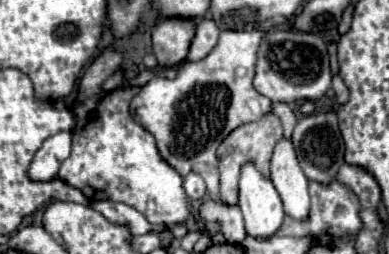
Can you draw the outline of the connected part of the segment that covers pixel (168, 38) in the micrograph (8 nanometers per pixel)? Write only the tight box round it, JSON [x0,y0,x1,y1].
[152,19,196,67]

